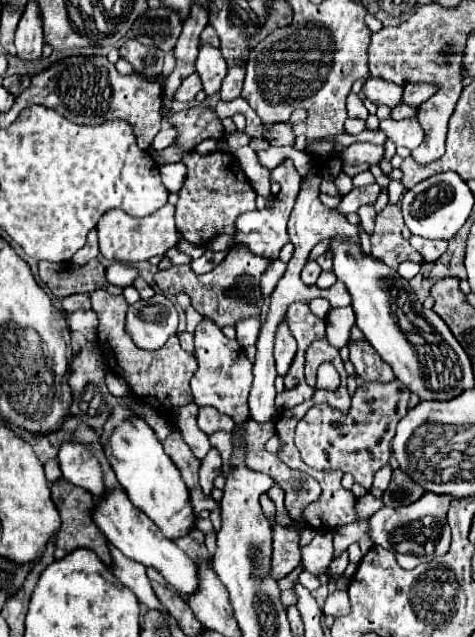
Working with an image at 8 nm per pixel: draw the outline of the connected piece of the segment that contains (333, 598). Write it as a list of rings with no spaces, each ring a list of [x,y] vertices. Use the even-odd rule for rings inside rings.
[[[347,591],[329,593],[327,599],[325,599],[325,605],[323,605],[323,613],[325,613],[325,615],[333,615],[333,617],[347,615],[349,609],[351,609],[351,605],[349,605],[349,601],[347,601]]]

